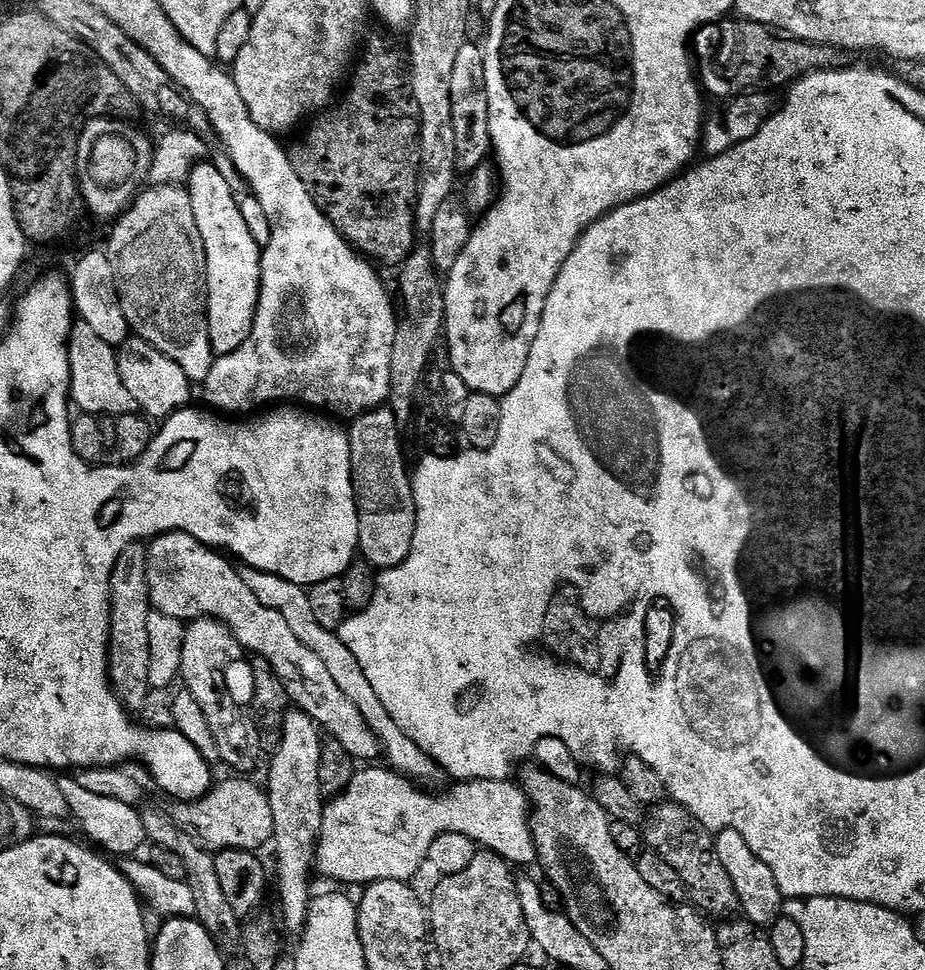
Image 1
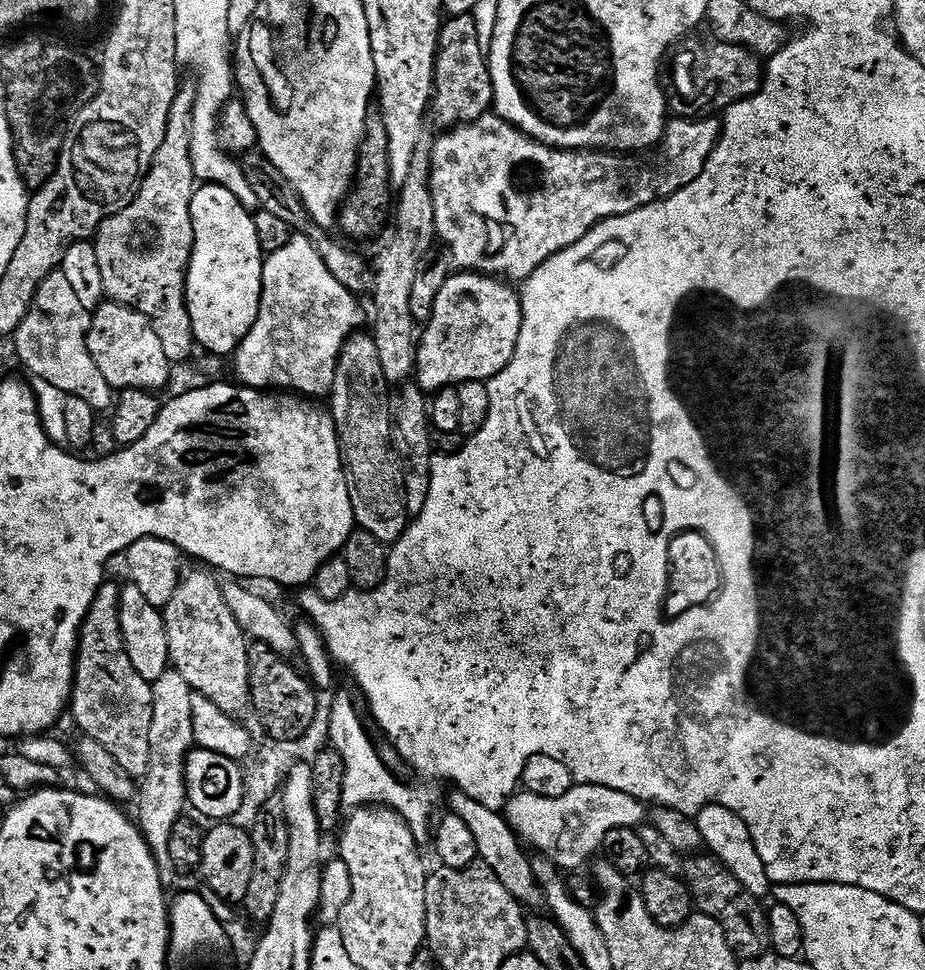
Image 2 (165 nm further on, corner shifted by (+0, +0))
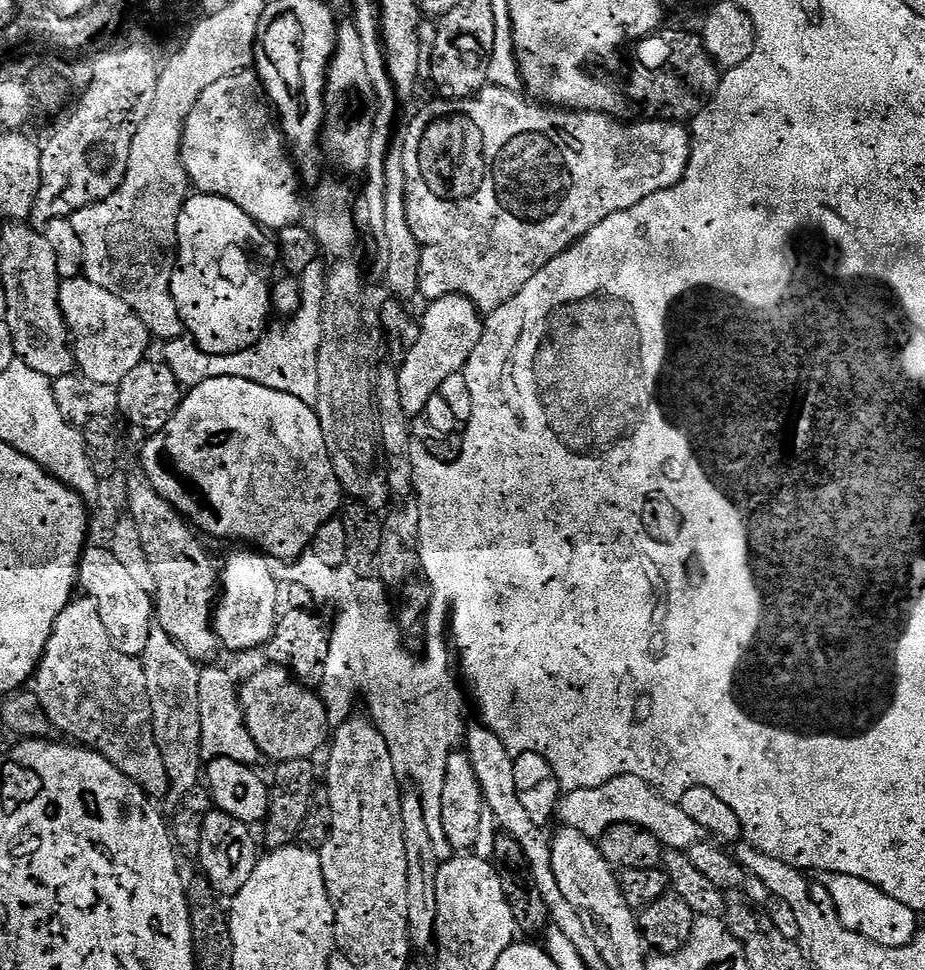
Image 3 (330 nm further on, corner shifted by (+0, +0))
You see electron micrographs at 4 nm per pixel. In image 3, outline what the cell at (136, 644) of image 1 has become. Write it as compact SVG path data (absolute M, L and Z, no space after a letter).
M73 599L62 614L58 614L44 647L44 656L34 673L34 691L42 710L46 710L46 718L50 718L57 733L65 732L69 741L106 757L118 771L132 780L145 797L167 795L168 776L164 768L157 766L156 739L152 737L150 727L152 711L146 694L144 665L137 657L114 650L92 600Z

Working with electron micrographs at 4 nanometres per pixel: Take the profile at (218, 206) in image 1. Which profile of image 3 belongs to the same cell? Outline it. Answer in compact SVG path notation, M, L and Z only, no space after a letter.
M192 194L176 223L178 267L172 273L172 297L187 335L211 356L254 346L269 327L268 244L260 225L221 196Z

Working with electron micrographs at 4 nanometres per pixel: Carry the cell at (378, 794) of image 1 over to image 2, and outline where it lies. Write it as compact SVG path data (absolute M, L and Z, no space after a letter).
M576 784L569 790L566 794L562 794L562 798L542 798L538 794L533 792L525 792L523 790L517 791L515 796L509 796L508 802L504 806L502 813L505 820L508 821L508 826L515 830L516 835L529 849L533 848L533 853L542 855L550 861L550 863L555 864L557 868L563 870L565 873L572 872L575 868L580 868L592 855L599 853L604 846L604 839L606 834L610 834L610 830L615 828L634 828L638 829L640 825L643 825L646 820L646 804L645 801L636 800L630 794L622 794L622 790L610 790L606 786L594 786L593 784Z

